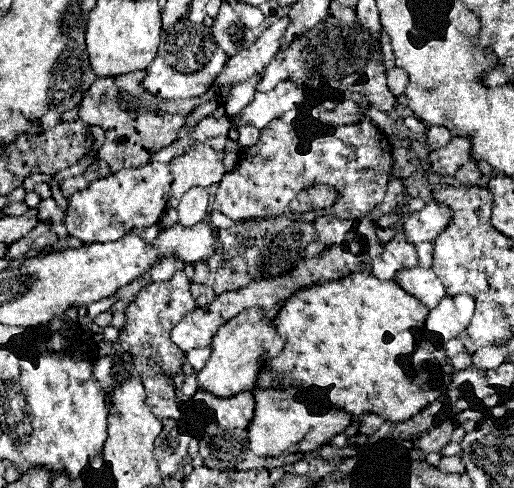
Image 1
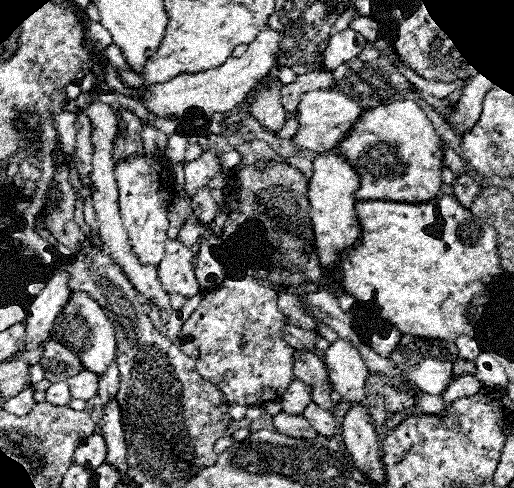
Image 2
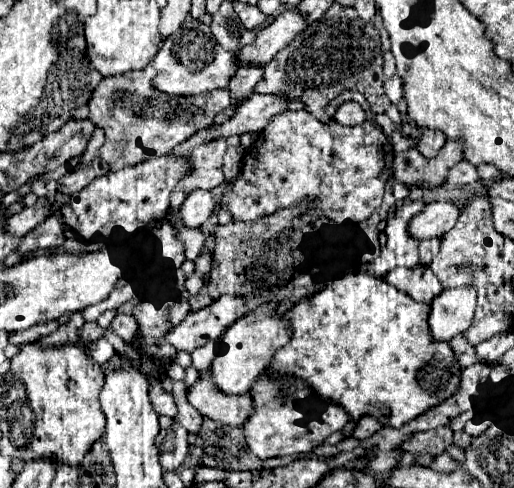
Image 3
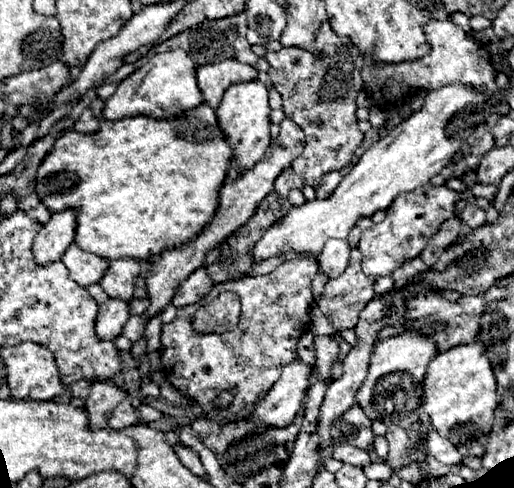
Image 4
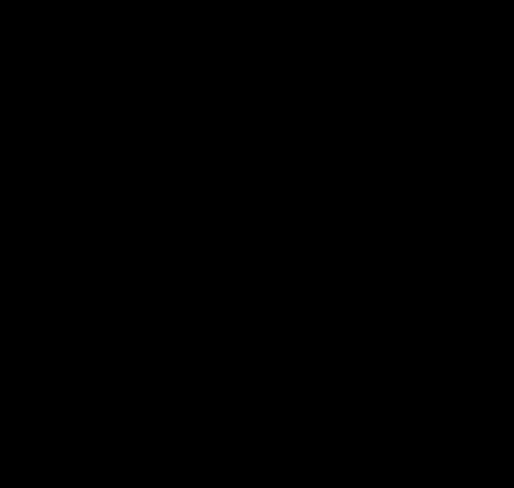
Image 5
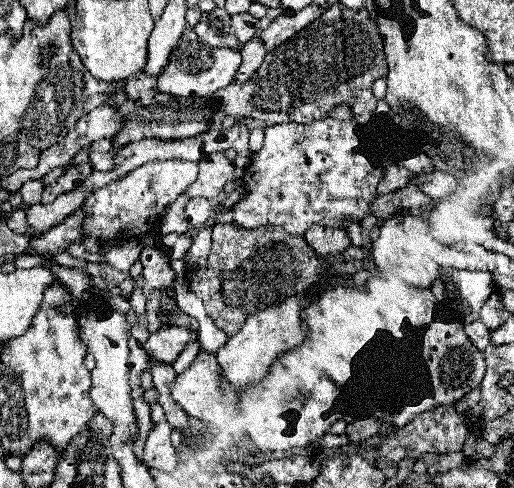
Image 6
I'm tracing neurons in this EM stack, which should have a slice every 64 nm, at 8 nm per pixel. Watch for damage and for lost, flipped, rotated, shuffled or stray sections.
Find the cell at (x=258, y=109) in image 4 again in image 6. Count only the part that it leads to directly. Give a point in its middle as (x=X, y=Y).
(x=245, y=360)

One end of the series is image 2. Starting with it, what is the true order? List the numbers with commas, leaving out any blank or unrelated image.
2, 6, 3, 1, 4

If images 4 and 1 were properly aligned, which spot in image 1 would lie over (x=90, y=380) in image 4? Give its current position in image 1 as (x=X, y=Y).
(x=462, y=178)

